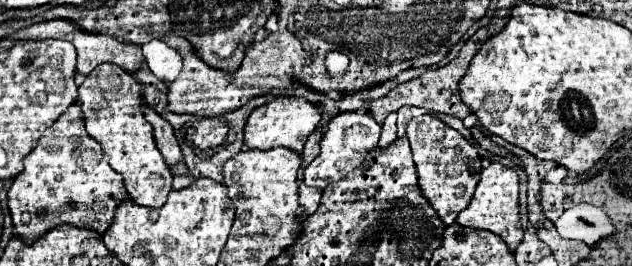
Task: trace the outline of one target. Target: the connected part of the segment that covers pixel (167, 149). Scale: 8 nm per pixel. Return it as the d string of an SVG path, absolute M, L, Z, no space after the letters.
M146 108L144 114L146 114L146 120L154 128L154 138L156 138L156 144L158 144L160 154L164 156L164 160L166 160L168 166L174 166L176 162L182 160L184 154L180 150L180 144L176 142L176 136L174 136L172 126L160 114L156 114L152 108Z

